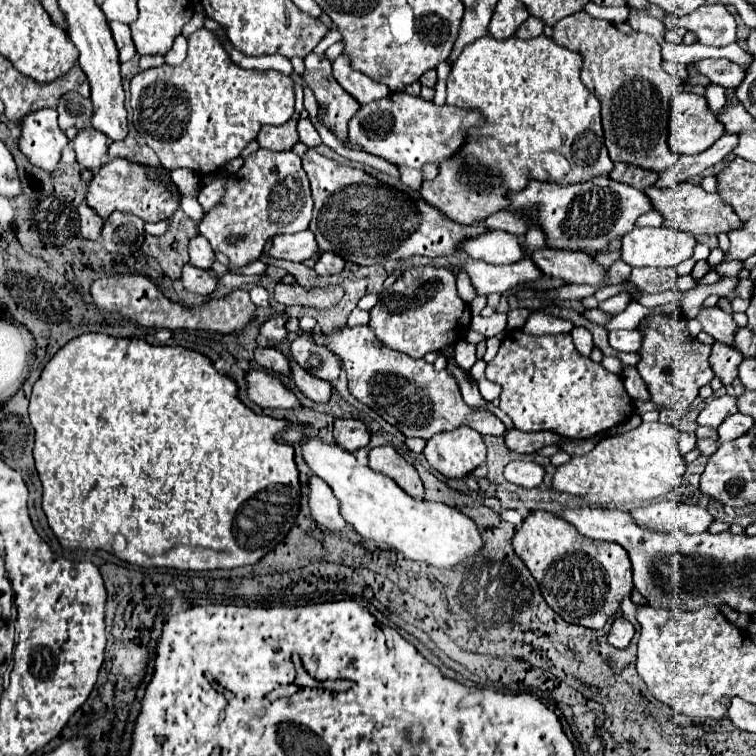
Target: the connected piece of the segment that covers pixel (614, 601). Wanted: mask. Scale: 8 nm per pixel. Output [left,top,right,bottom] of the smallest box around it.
[513,511,633,629]

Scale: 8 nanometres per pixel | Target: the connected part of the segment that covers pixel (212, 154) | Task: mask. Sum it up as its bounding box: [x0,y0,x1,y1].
[131,29,293,175]

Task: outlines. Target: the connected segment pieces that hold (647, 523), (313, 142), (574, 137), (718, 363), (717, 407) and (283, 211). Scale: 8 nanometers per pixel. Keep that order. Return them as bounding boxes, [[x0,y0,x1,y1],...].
[[631,501,713,533],[297,119,321,147],[421,35,613,225],[709,343,743,385],[697,395,737,427],[199,149,313,267]]

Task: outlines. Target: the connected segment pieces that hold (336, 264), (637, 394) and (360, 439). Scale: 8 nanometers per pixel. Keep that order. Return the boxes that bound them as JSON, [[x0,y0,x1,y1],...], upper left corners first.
[[313,253,345,275],[621,367,650,401],[333,419,369,451]]

